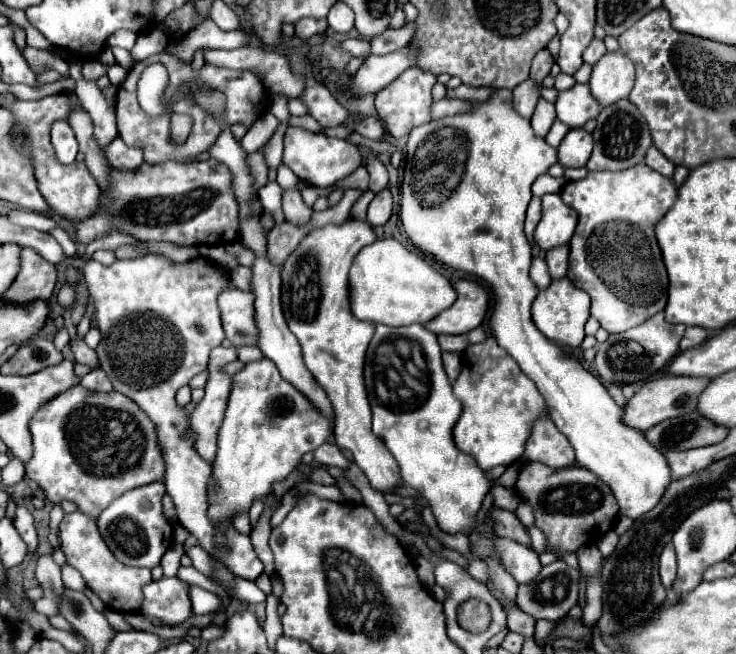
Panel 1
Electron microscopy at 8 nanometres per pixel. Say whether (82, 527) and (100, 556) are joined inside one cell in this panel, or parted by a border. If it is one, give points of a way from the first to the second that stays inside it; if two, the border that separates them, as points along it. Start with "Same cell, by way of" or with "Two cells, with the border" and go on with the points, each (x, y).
Same cell, by way of (74, 533), (99, 554)

